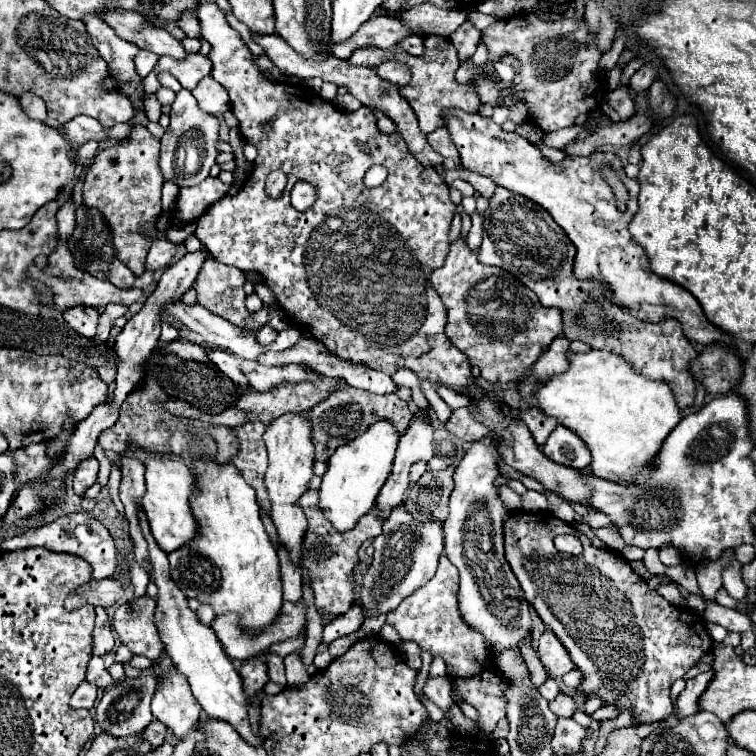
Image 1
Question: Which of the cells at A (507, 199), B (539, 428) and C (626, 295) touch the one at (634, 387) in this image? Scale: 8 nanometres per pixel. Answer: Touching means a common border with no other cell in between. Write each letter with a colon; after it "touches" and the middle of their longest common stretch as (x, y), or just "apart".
A: touches (643, 373)
B: touches (549, 415)
C: apart

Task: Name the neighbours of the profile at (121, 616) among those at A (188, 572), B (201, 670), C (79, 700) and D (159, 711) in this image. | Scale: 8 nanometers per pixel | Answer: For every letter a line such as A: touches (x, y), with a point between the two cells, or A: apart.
A: apart
B: touches (156, 624)
C: apart
D: touches (159, 654)

